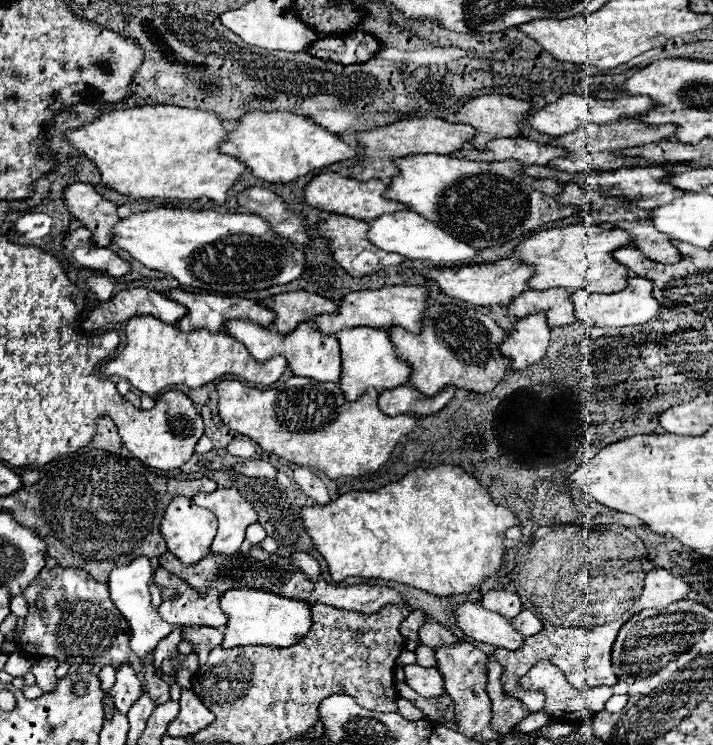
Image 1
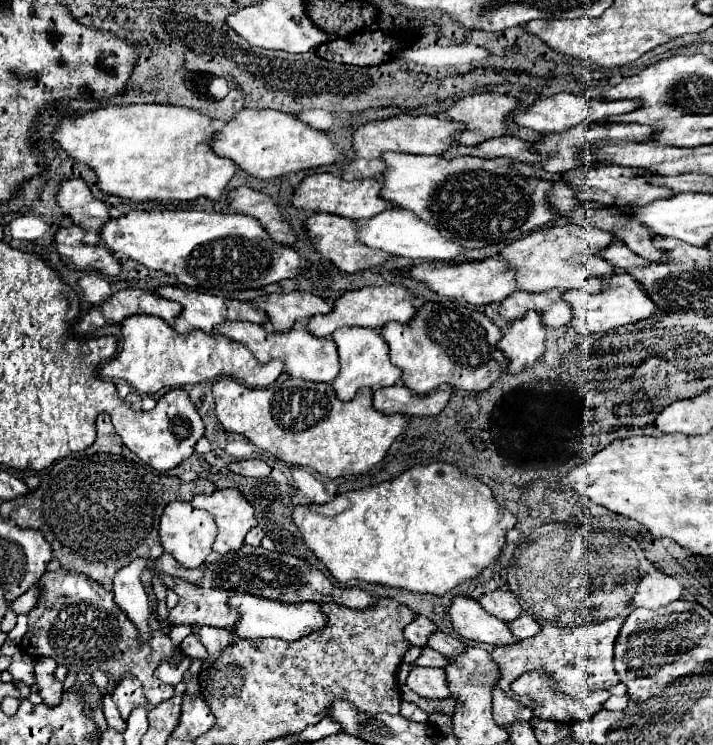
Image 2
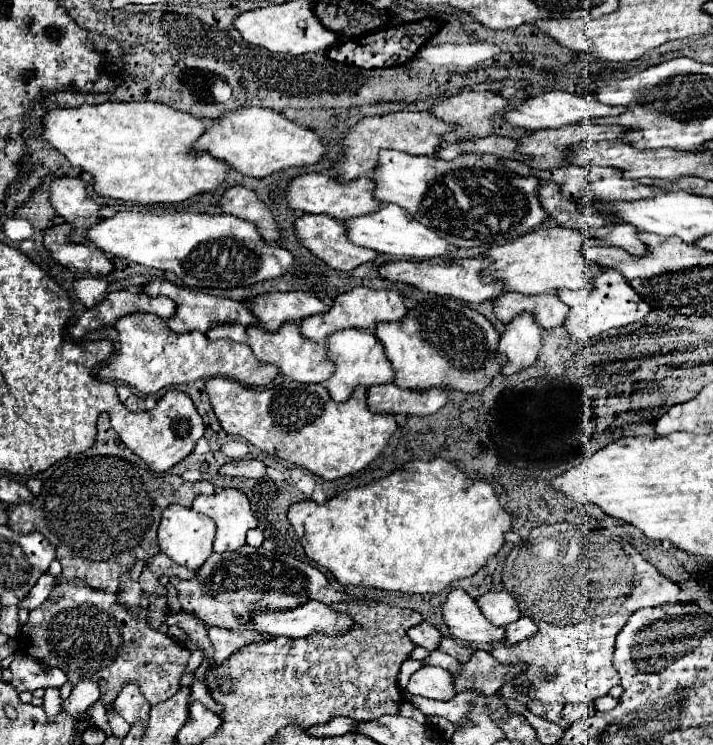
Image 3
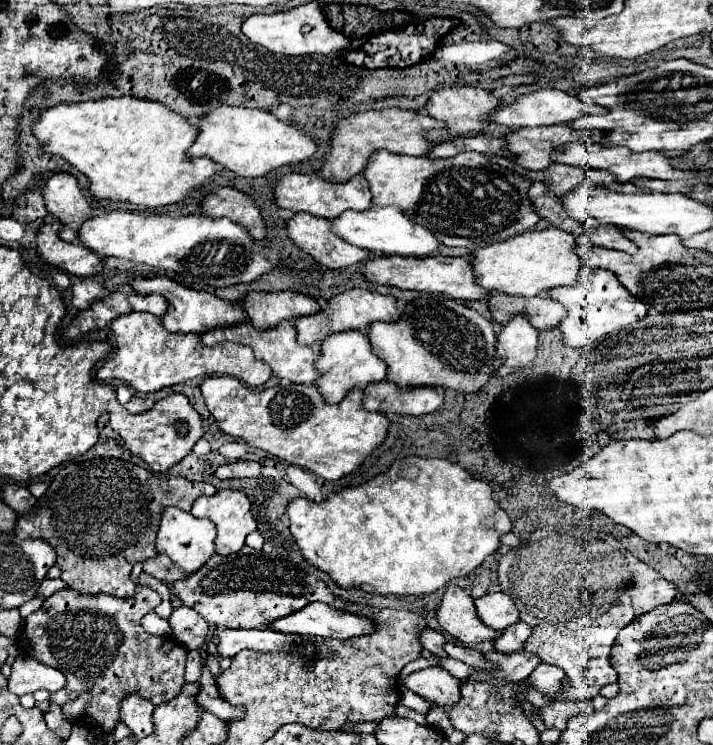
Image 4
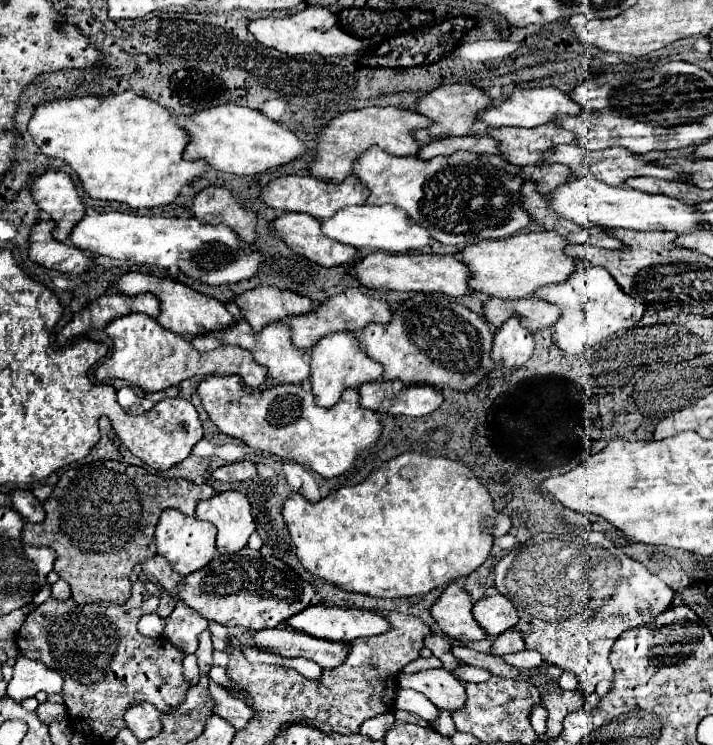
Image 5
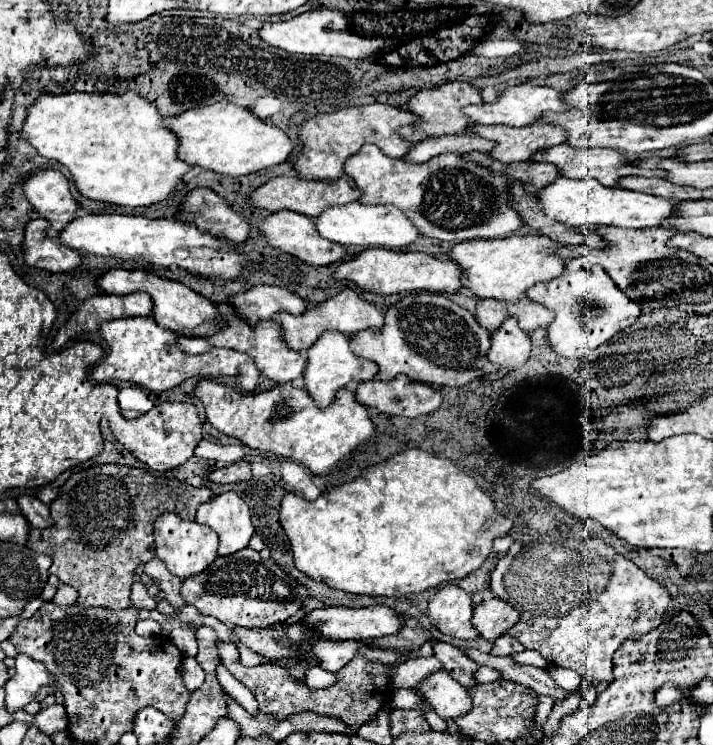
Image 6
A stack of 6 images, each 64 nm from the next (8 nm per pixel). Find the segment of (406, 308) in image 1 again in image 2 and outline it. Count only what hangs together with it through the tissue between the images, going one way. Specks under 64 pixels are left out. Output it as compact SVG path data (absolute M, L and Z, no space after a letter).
M364 286L364 288L342 294L336 300L330 314L312 316L308 322L308 332L312 332L318 338L330 338L332 332L342 326L364 326L364 328L380 330L388 322L406 324L416 314L416 310L412 306L412 298L414 298L414 294L410 290L406 290L404 286L380 286L380 288Z

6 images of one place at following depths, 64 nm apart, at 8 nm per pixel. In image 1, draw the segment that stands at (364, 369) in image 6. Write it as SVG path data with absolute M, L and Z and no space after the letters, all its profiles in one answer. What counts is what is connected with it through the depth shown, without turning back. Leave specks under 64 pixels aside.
M344 328L336 334L340 352L342 352L342 376L340 376L340 388L344 392L346 400L358 400L366 388L376 388L378 392L396 388L408 382L412 370L408 364L400 362L394 354L394 346L388 338L386 330L378 328Z

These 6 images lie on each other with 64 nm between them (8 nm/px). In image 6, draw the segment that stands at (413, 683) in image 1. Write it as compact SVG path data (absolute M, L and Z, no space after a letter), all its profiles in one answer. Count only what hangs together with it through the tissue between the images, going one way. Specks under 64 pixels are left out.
M444 670L430 674L418 684L418 688L422 690L422 696L430 702L434 712L444 720L464 716L464 712L472 708L468 690L458 680L452 680L452 676L448 676L448 672Z

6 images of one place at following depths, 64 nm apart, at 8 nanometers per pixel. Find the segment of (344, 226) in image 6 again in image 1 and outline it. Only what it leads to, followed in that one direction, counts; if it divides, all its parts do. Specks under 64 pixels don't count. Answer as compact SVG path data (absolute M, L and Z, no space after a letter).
M400 210L400 212L384 214L384 216L376 218L370 224L368 240L374 246L378 246L380 250L396 252L410 260L428 260L428 262L442 262L442 264L454 264L454 266L468 264L478 254L476 248L456 240L454 236L448 236L442 228L438 228L430 220L424 220L420 214L416 214L412 210Z

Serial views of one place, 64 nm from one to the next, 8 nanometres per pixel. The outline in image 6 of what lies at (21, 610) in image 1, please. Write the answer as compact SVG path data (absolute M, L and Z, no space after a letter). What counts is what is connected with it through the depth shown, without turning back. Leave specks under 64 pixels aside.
M60 584L52 602L58 604L58 606L76 606L76 600L78 600L76 590L72 586L68 586L68 584Z

